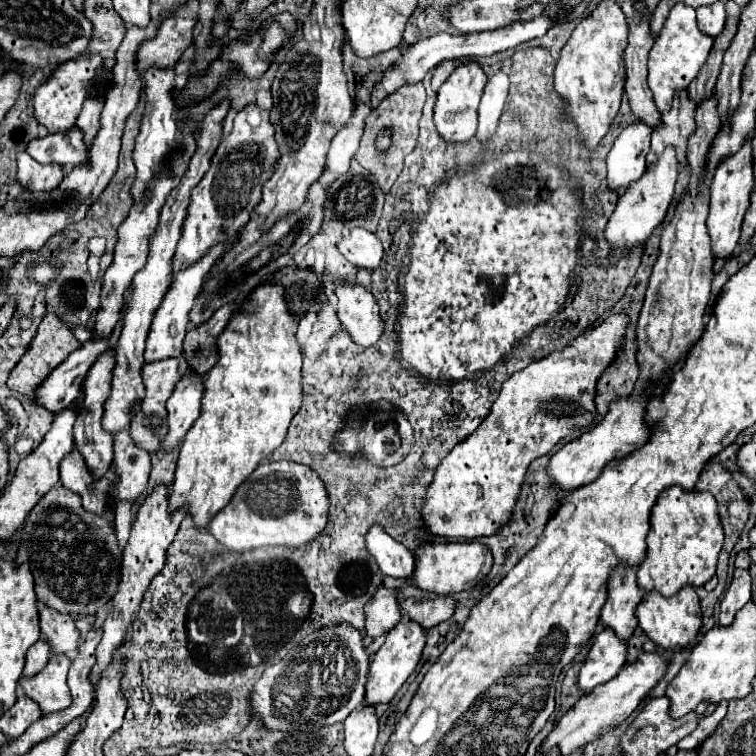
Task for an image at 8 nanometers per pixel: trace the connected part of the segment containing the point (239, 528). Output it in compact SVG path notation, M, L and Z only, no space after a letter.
M264 461L238 487L232 501L210 521L208 531L230 551L258 547L304 547L318 539L330 521L330 495L326 483L310 467L294 461Z

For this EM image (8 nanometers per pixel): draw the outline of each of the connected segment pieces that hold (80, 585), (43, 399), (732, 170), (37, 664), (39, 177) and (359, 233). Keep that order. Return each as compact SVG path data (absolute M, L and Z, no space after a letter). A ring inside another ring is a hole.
M74 449L74 453L66 455L60 463L60 481L64 487L52 487L30 511L28 521L20 531L16 561L30 563L38 601L46 607L66 615L96 615L98 609L112 601L120 583L122 559L118 555L114 521L110 519L110 507L114 505L110 485L114 483L114 477L108 473L100 481L92 481L82 455Z
M122 319L116 323L114 331L112 331L108 337L94 337L94 339L88 339L86 343L82 343L80 349L76 349L74 353L70 353L68 359L62 361L62 363L46 377L46 381L44 381L44 383L38 387L38 391L34 393L34 399L36 399L40 405L44 405L46 409L50 409L52 413L70 407L70 405L74 403L74 399L80 395L80 391L82 391L82 383L84 383L84 379L86 379L88 369L96 363L96 359L98 359L102 353L106 353L108 349L114 349L114 347L116 347L116 343L118 343L118 331L122 331Z
M748 137L742 147L734 153L722 159L714 171L714 179L710 185L710 215L708 215L708 233L712 239L712 251L714 257L726 259L736 251L738 237L740 237L740 225L744 219L744 213L750 205L750 193L754 189L754 157L752 157L752 139Z
M40 639L38 643L34 643L34 647L30 647L28 655L26 655L26 667L24 667L24 677L34 677L36 673L40 673L50 657L50 647L44 639Z
M18 153L18 173L16 181L28 191L52 191L62 181L62 171L54 163L38 163L30 159L28 153Z
M352 229L350 237L344 237L338 243L338 249L342 251L342 255L356 267L364 267L374 271L374 267L378 267L378 263L382 263L384 257L384 247L380 243L380 239L366 231L366 229Z

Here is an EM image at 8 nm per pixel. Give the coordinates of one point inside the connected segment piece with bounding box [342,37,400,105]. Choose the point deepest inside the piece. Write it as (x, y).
(362, 73)

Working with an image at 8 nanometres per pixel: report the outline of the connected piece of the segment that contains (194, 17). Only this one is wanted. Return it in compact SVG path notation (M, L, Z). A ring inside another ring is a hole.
M188 3L184 7L178 7L174 15L168 15L154 39L146 39L136 51L136 71L138 75L144 75L150 67L166 69L174 67L184 49L192 43L192 29L198 21L198 7L196 3Z

